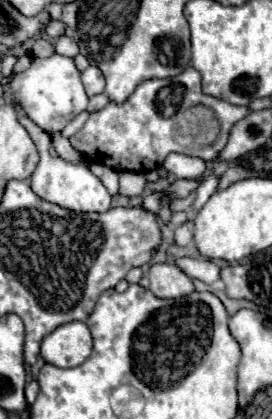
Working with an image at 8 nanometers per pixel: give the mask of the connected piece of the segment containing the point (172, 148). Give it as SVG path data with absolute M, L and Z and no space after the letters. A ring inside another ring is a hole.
M188 66L184 72L172 78L164 80L146 80L142 82L136 92L124 102L124 104L114 104L110 102L106 108L90 114L86 124L70 138L70 144L80 150L86 160L90 162L102 162L114 170L128 170L128 172L146 172L146 170L156 170L162 166L164 158L172 152L182 152L188 156L198 156L202 160L214 160L216 154L224 148L228 140L230 128L242 120L250 110L246 106L236 106L228 104L220 98L206 96L200 90L200 74ZM192 106L208 106L214 110L216 120L220 124L220 134L218 138L200 148L186 148L180 146L174 138L174 124L178 122L176 114L186 112Z

